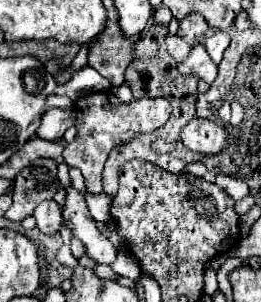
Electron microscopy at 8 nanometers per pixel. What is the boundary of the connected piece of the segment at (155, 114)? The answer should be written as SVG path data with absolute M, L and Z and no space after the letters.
M91 93L81 97L75 103L75 113L77 113L77 137L73 143L65 145L63 151L63 161L69 167L79 167L83 177L85 177L85 187L91 195L103 193L101 185L101 171L103 165L113 151L113 147L119 147L127 141L131 141L139 133L151 133L167 123L171 117L171 105L167 99L131 99L131 103L121 103L113 93Z

